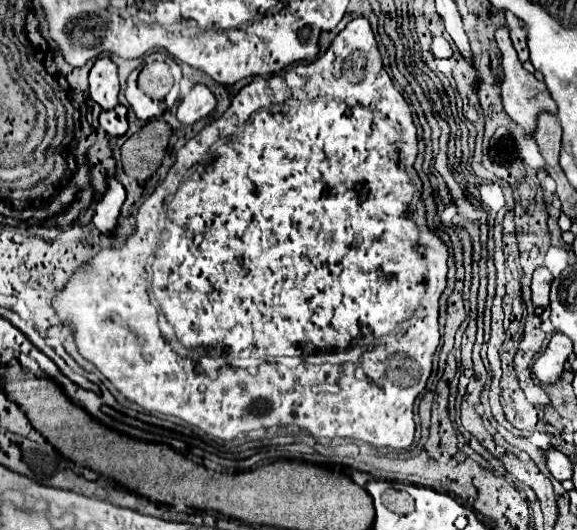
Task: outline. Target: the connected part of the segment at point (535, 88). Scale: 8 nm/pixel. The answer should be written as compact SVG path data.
M497 29L495 33L495 39L497 39L497 45L501 49L501 57L503 57L503 71L505 71L505 79L501 83L501 91L503 91L503 105L505 105L505 111L507 115L527 133L527 135L535 135L537 131L537 115L543 113L543 111L549 111L549 113L557 113L557 105L555 101L551 99L547 87L543 81L539 81L533 73L525 71L521 61L517 59L517 53L513 49L513 43L511 43L511 37L509 37L509 31L507 29Z

